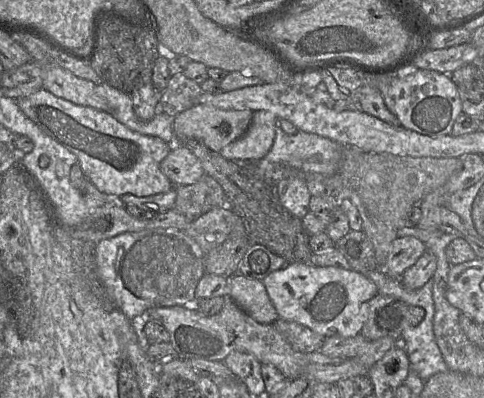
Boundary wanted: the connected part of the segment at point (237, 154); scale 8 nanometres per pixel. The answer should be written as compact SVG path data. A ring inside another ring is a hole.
M267 110L254 112L246 133L222 148L219 153L228 160L258 161L270 151L276 135L277 116Z

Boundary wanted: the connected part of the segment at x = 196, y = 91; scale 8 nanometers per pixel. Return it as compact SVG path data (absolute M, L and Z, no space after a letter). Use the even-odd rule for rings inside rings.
M183 73L170 77L166 89L162 92L159 110L174 117L178 113L196 104L196 98L203 92L200 85Z

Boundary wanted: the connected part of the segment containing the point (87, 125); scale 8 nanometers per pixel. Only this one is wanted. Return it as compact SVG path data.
M43 88L29 96L15 100L22 112L45 134L77 156L84 175L100 192L113 198L119 198L125 194L145 197L167 192L174 186L160 168L160 163L171 151L171 145L161 138L134 132L119 122L110 112L74 104Z

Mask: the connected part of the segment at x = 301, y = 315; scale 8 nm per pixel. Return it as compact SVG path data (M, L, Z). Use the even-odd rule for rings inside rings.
M288 262L262 282L279 318L302 324L325 337L358 335L368 317L368 303L378 293L376 284L365 274L300 262Z

